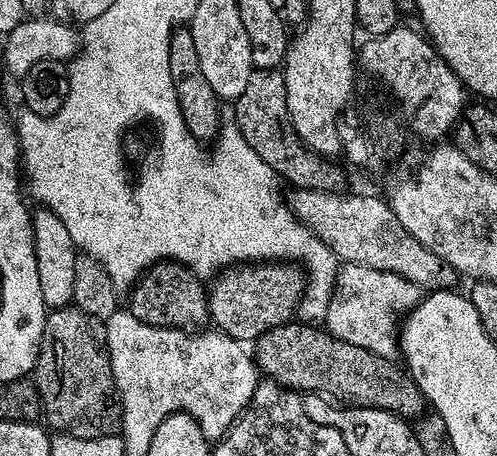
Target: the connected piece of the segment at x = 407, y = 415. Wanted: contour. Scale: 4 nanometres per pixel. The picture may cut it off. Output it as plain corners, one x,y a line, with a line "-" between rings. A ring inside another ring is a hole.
291,320
264,332
256,340
252,357
269,381
287,390
329,396
335,403
347,406
391,410
407,420
417,420
428,410
426,397
405,369
397,370
395,363
384,356
345,343
314,324

